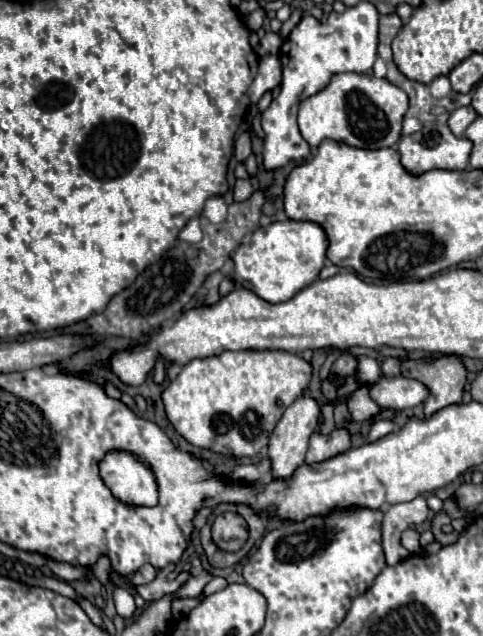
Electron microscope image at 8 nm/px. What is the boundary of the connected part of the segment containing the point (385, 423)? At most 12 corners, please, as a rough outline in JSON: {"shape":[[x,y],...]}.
{"shape":[[390,420],[374,422],[370,442],[394,432],[396,424]]}

